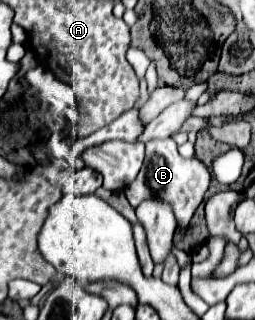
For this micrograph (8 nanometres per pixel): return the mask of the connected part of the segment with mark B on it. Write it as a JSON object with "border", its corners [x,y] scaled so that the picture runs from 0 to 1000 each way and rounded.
{"border":[[[616,434],[616,441],[576,447],[561,528],[545,534],[545,553],[490,591],[490,609],[522,647],[537,647],[569,622],[655,628],[686,666],[702,728],[725,728],[765,653],[804,616],[820,572],[827,572],[827,541],[788,503],[773,503],[765,491],[757,497],[710,491],[678,434]]]}

